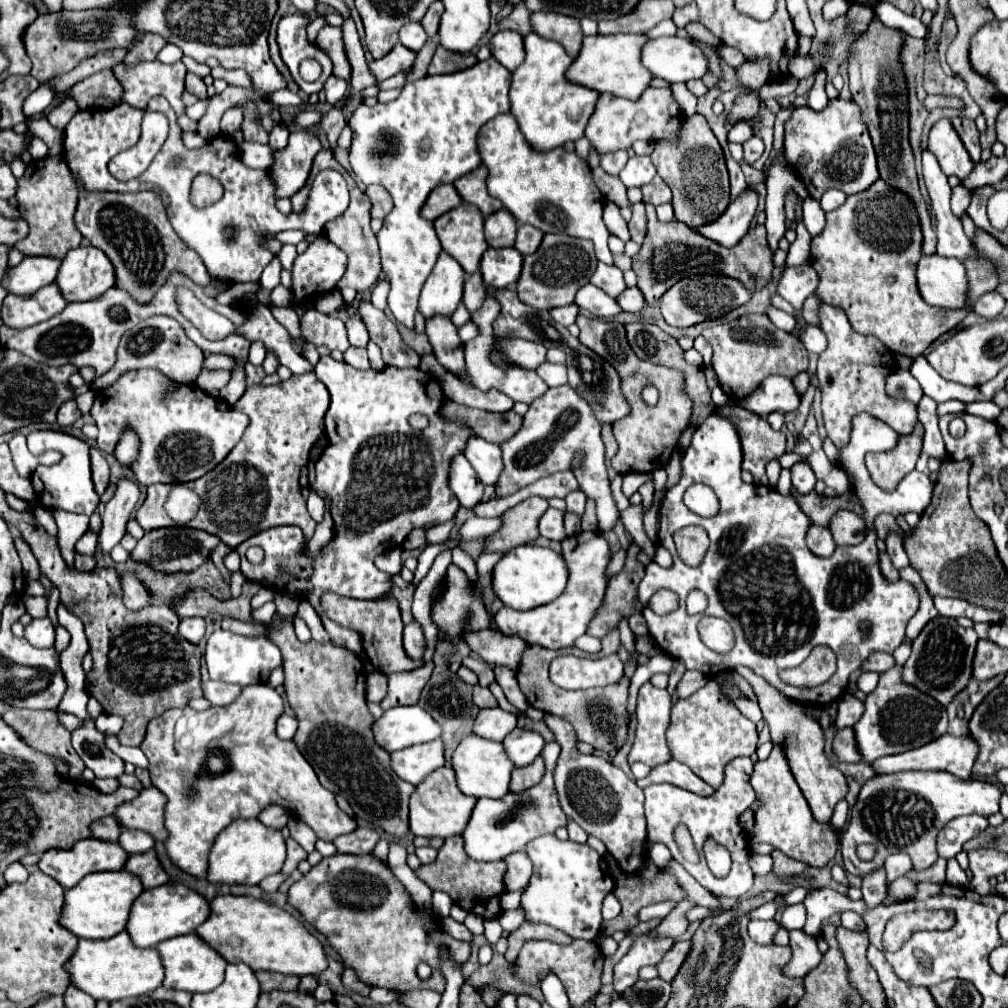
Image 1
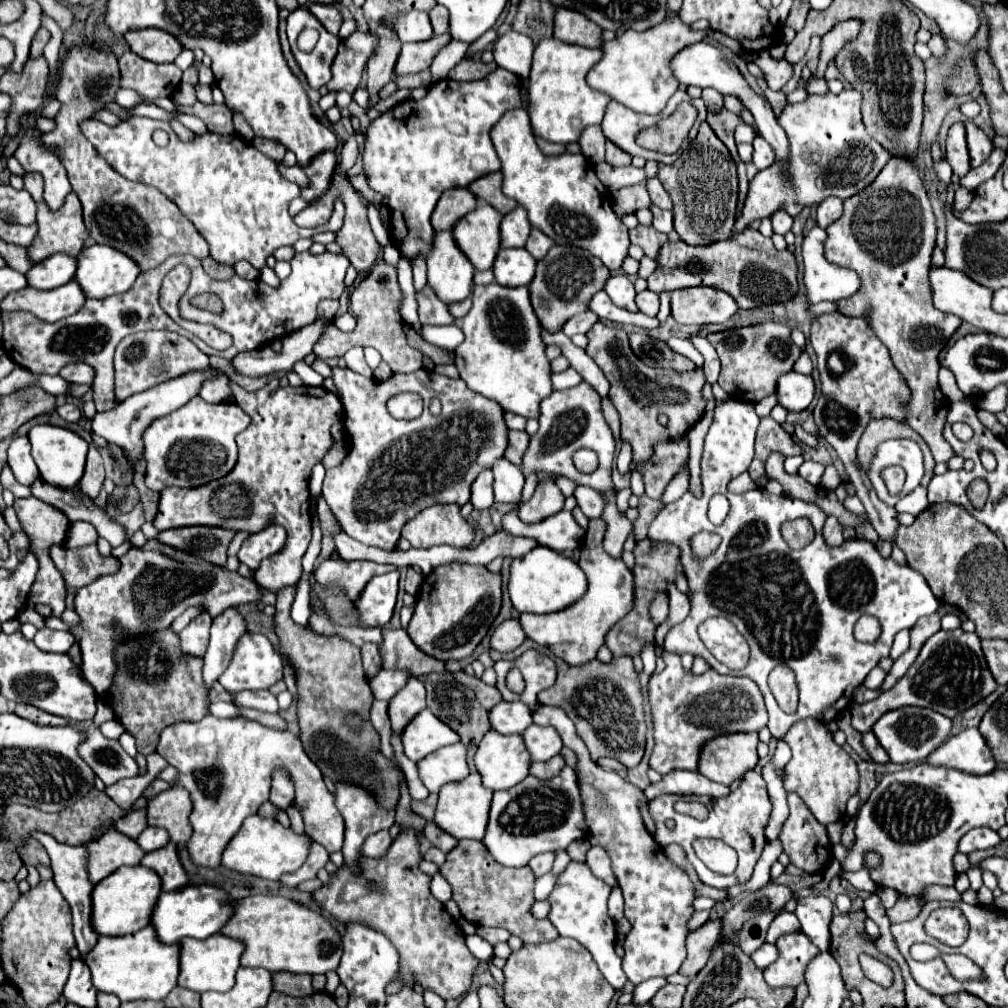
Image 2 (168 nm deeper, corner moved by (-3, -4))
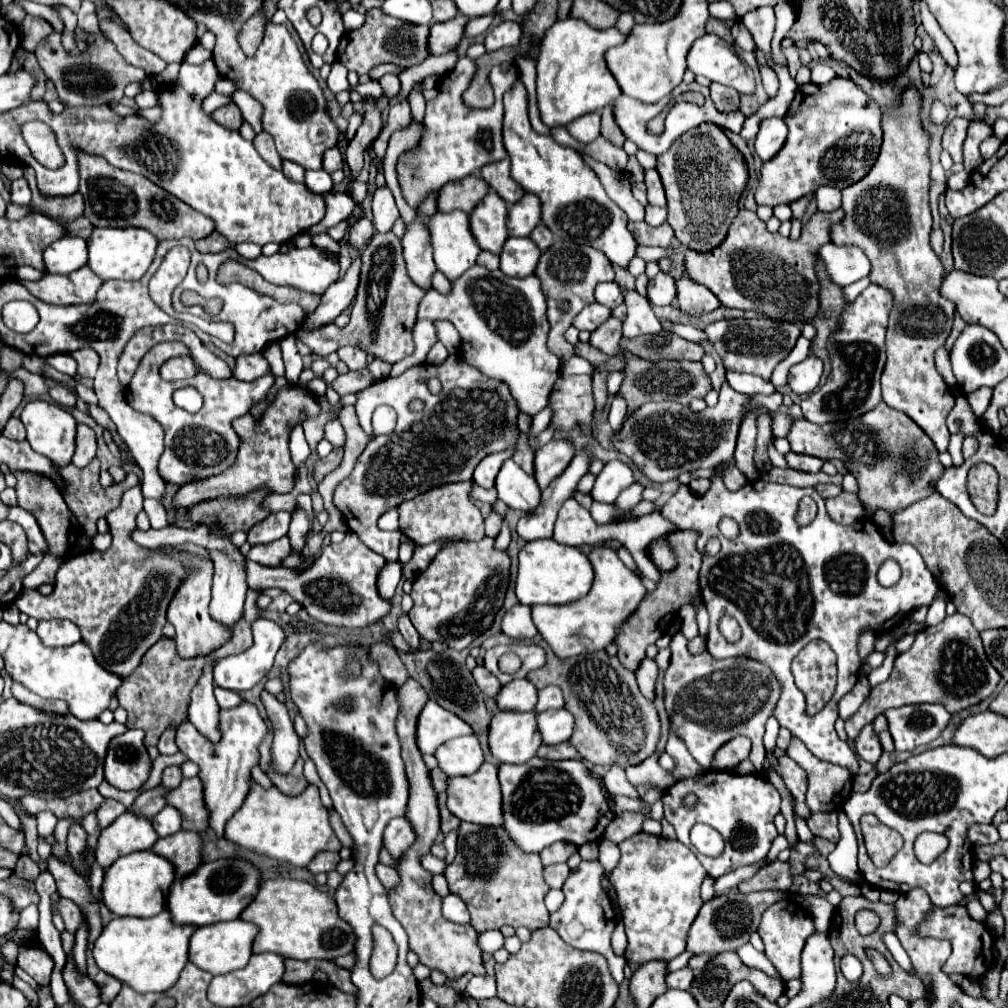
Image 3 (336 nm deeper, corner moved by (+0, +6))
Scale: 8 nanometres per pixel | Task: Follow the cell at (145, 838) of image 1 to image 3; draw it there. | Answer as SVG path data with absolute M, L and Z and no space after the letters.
M166 806L162 812L158 812L158 816L152 818L152 824L158 836L170 836L182 828L182 814L174 806Z

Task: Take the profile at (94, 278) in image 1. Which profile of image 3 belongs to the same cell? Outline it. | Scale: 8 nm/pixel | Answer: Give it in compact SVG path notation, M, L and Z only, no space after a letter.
M94 228L88 238L88 266L102 280L138 280L152 264L158 240L144 228Z

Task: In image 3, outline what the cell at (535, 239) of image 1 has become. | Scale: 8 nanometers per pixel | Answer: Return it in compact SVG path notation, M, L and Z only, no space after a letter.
M538 224L536 228L534 228L534 232L530 234L530 238L536 242L536 246L544 252L546 248L550 248L550 244L552 244L552 232L544 226L544 224Z

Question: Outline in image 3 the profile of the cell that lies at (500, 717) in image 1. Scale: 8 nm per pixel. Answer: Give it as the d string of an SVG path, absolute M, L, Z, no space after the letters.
M516 678L502 686L500 694L496 696L500 710L512 710L512 712L530 712L536 706L536 688L530 684L528 678Z

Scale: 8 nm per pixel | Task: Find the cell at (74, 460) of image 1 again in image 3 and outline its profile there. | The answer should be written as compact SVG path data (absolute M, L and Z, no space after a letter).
M34 400L24 406L20 420L26 428L26 440L36 452L42 452L58 466L70 464L74 454L74 436L76 436L76 420L70 414L70 410L46 400Z

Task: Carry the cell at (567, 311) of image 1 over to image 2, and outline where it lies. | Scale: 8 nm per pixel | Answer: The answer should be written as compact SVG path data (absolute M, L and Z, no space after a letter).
M585 310L585 312L569 318L569 320L563 324L563 332L565 332L567 336L573 336L573 334L577 334L577 332L587 334L589 328L591 328L597 320L599 320L599 318L597 318L591 310Z

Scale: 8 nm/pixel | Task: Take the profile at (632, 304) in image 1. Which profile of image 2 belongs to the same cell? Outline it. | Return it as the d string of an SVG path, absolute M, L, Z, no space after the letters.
M643 290L635 296L635 304L639 308L639 312L647 314L647 316L657 316L659 312L659 296L651 294L651 290Z

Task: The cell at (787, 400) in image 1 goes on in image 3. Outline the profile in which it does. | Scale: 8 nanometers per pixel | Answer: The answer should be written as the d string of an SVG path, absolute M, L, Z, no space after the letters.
M808 356L804 362L794 364L788 374L788 384L796 394L810 394L822 378L824 362L816 356Z

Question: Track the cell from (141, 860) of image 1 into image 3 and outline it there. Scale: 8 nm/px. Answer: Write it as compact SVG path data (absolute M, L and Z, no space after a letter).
M180 830L168 838L158 838L152 850L176 864L176 878L182 878L192 874L202 862L202 836L198 832Z

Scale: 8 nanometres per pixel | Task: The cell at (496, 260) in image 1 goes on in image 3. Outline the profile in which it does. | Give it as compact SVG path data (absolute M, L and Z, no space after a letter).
M508 238L500 254L500 270L508 276L526 278L534 274L542 252L530 238Z

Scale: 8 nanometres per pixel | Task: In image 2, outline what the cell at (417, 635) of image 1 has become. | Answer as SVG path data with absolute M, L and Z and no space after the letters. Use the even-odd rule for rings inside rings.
M451 562L427 574L419 594L417 608L407 634L419 650L437 660L463 660L467 646L479 644L501 608L501 576L487 572L485 566ZM435 574L435 582L433 582Z

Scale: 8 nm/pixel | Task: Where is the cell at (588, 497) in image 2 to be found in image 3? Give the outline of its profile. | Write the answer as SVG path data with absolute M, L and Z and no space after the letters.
M612 460L604 466L604 470L598 474L596 484L592 488L592 498L604 504L614 504L614 500L618 498L618 494L622 490L626 490L628 486L632 486L634 480L634 472L632 468L622 462L622 460Z

